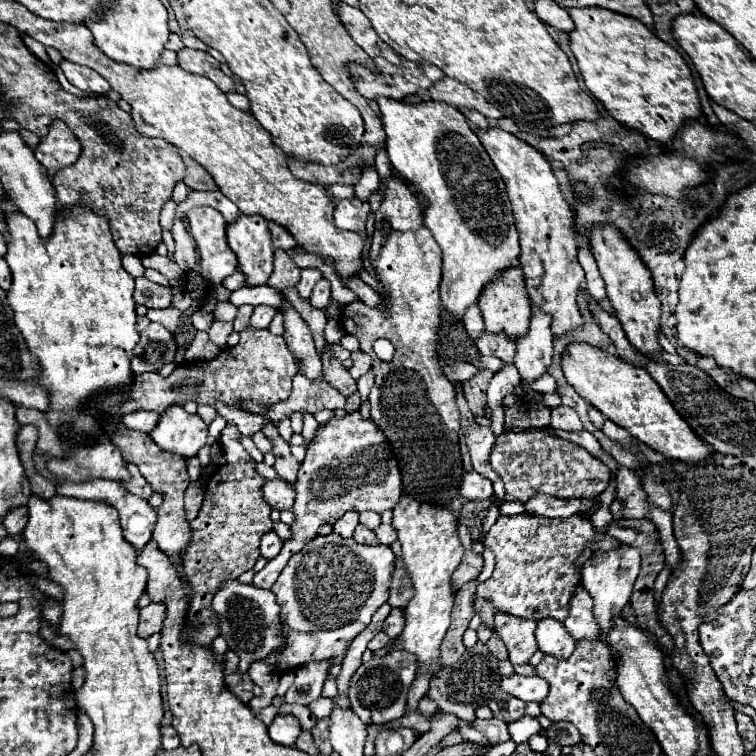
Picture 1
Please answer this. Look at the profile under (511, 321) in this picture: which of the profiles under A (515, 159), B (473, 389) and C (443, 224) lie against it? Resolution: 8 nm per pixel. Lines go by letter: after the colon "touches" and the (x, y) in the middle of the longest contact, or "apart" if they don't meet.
A: touches (526, 287)
B: apart
C: touches (492, 279)

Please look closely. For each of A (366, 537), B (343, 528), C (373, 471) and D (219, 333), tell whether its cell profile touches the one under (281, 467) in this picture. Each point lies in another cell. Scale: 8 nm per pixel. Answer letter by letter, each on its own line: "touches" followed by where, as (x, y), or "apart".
A: apart
B: apart
C: touches (298, 472)
D: apart

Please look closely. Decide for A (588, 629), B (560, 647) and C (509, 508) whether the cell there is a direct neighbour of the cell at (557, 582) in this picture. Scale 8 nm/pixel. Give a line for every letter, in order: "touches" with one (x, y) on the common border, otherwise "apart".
A: touches (569, 602)
B: touches (550, 617)
C: touches (512, 514)

